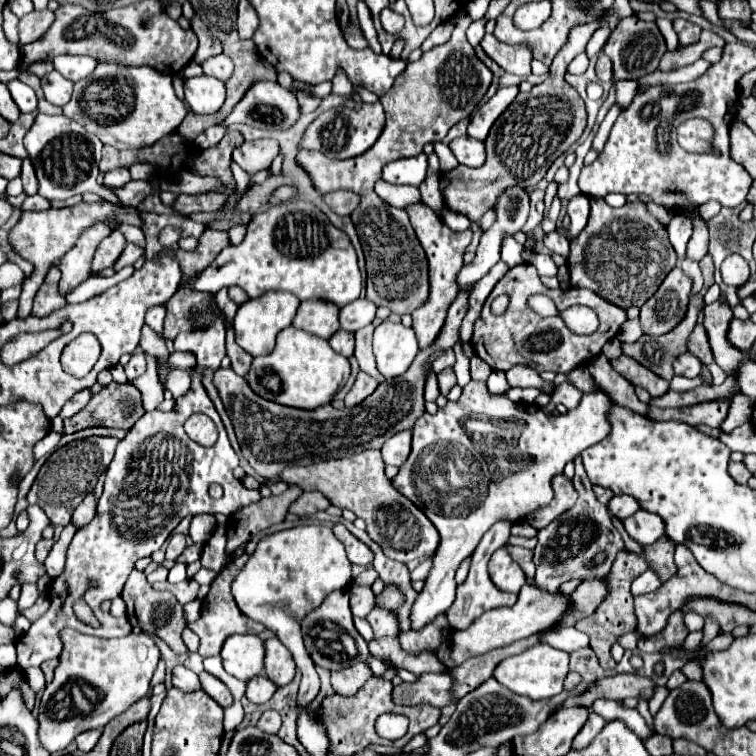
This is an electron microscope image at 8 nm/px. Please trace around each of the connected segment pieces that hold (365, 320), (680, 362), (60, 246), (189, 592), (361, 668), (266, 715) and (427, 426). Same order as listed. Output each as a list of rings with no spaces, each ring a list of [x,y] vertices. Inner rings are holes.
[[[357,298],[349,306],[343,306],[339,312],[339,322],[341,328],[347,332],[357,332],[359,328],[367,326],[373,322],[377,312],[377,306],[365,298]]]
[[[685,352],[685,354],[681,354],[681,356],[675,360],[673,368],[675,368],[675,374],[679,374],[679,376],[685,376],[685,378],[695,378],[695,376],[699,376],[699,374],[701,374],[703,362],[701,362],[695,354]]]
[[[105,200],[95,202],[95,204],[79,202],[77,206],[71,206],[71,208],[51,208],[51,210],[43,210],[43,212],[23,212],[17,226],[13,226],[13,232],[9,232],[9,244],[13,246],[13,250],[17,250],[17,254],[21,254],[21,258],[25,258],[27,262],[31,262],[35,266],[31,278],[25,280],[25,286],[31,284],[38,291],[49,268],[51,268],[51,264],[57,258],[63,258],[63,254],[73,248],[73,244],[77,242],[83,228],[87,228],[93,222],[99,222],[99,220],[105,222],[109,216],[113,216],[119,222],[125,222],[125,224],[141,226],[141,218],[137,216],[135,208],[127,208],[127,206],[117,208],[117,206],[113,206]]]
[[[183,580],[179,584],[169,584],[169,582],[159,582],[155,584],[157,590],[167,590],[171,592],[181,604],[187,604],[191,600],[197,598],[197,590],[199,590],[199,584],[195,580]]]
[[[355,664],[341,672],[331,674],[331,686],[341,696],[353,696],[367,680],[371,678],[371,670],[367,664]]]
[[[275,710],[263,712],[263,716],[257,722],[257,728],[263,730],[263,732],[269,732],[269,734],[277,734],[277,730],[281,728],[281,716],[279,716],[279,712],[275,712]]]
[[[473,380],[463,388],[463,394],[457,402],[447,402],[445,408],[437,410],[437,414],[425,412],[421,420],[417,420],[417,426],[413,426],[413,450],[399,474],[393,478],[393,486],[417,508],[421,508],[435,524],[439,532],[439,546],[433,554],[433,566],[425,578],[425,586],[413,602],[409,614],[411,630],[425,628],[453,604],[457,588],[455,570],[473,554],[477,542],[497,520],[509,518],[515,522],[519,516],[525,516],[553,500],[551,478],[561,474],[569,460],[573,460],[585,448],[601,442],[609,434],[607,414],[611,406],[613,400],[599,388],[585,394],[577,408],[549,418],[541,412],[541,408],[535,408],[533,404],[517,404],[505,396],[491,394],[483,382]]]

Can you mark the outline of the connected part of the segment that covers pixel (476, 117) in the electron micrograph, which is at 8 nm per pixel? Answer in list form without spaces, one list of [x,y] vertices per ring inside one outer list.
[[[501,86],[497,90],[497,94],[487,100],[473,116],[471,122],[467,126],[467,136],[475,138],[475,140],[485,140],[493,122],[501,116],[501,112],[515,100],[515,96],[519,94],[519,86]]]

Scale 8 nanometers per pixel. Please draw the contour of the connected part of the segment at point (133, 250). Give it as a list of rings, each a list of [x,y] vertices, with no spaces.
[[[127,244],[127,246],[125,246],[125,250],[121,252],[121,256],[117,258],[117,262],[113,264],[115,272],[117,272],[117,270],[121,270],[123,266],[135,264],[135,260],[139,260],[141,256],[143,256],[143,250],[141,250],[139,246],[135,246],[135,244]]]

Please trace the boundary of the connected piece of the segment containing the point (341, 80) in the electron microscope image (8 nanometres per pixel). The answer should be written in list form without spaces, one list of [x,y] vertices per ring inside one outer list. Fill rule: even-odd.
[[[337,72],[337,76],[335,76],[335,80],[333,80],[333,90],[331,90],[331,94],[335,94],[335,96],[343,96],[343,98],[349,98],[351,94],[353,94],[353,86],[351,86],[351,82],[347,80],[347,76],[345,76],[345,72]]]

